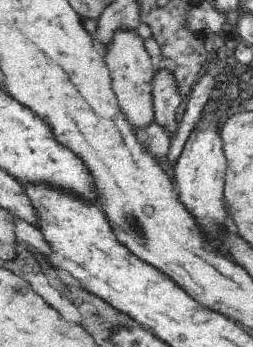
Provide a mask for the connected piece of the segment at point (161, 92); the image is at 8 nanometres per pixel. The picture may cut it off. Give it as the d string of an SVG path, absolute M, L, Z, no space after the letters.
M159 68L152 80L153 122L166 126L171 139L175 136L179 124L175 121L175 114L183 102L183 96L179 93L179 85L175 77L169 69Z

